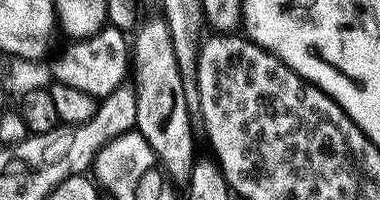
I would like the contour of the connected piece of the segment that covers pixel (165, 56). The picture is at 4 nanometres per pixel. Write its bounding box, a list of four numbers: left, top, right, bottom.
[130,17,198,184]

